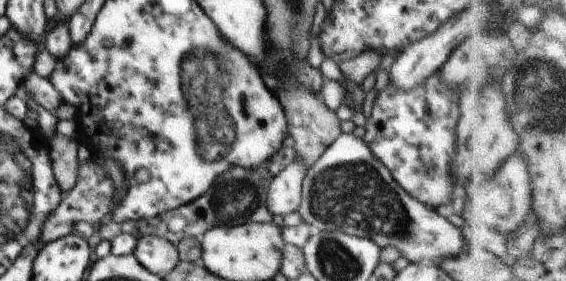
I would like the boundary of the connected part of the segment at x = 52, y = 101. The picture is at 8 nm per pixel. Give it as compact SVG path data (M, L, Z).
M31 70L19 86L18 95L25 97L31 95L35 102L45 108L48 112L55 112L60 105L65 104L61 94L45 78L40 78Z

